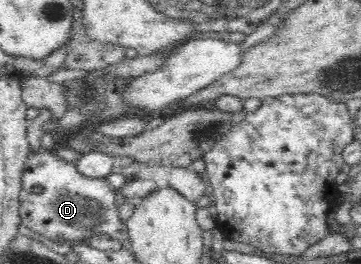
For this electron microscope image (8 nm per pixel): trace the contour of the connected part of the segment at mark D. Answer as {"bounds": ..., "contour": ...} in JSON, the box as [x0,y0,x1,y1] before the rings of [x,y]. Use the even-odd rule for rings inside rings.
{"bounds":[20,150,128,243],"contour":[[[41,150],[30,154],[22,180],[20,222],[31,230],[60,243],[83,240],[96,231],[105,232],[122,242],[128,240],[128,229],[119,219],[113,187],[105,178],[89,177],[79,170],[77,164]],[[33,187],[43,187],[43,191],[32,193]]]}

